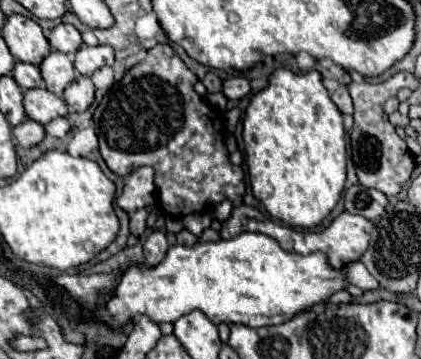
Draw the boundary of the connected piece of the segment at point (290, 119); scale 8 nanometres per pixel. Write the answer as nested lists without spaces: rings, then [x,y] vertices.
[[[276,69],[268,87],[252,97],[246,109],[242,137],[246,143],[252,193],[264,205],[264,209],[278,221],[292,227],[318,227],[340,201],[346,183],[346,141],[342,113],[334,109],[334,103],[322,85],[320,73],[308,71],[296,75],[288,69]]]

